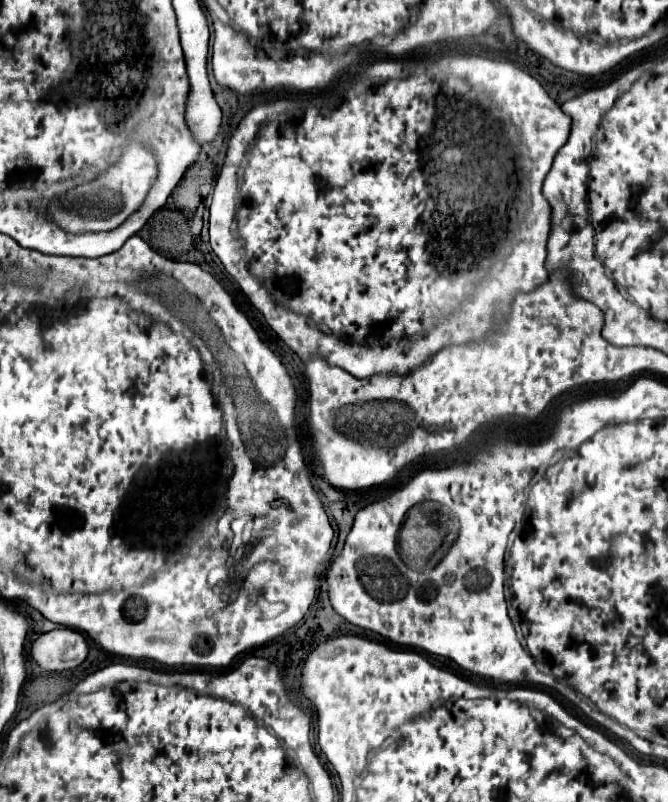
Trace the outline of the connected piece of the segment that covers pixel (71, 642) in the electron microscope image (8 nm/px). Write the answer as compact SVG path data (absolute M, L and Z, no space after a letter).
M57 628L41 634L33 646L33 660L51 672L63 672L77 668L89 654L87 640L81 632L71 628Z

